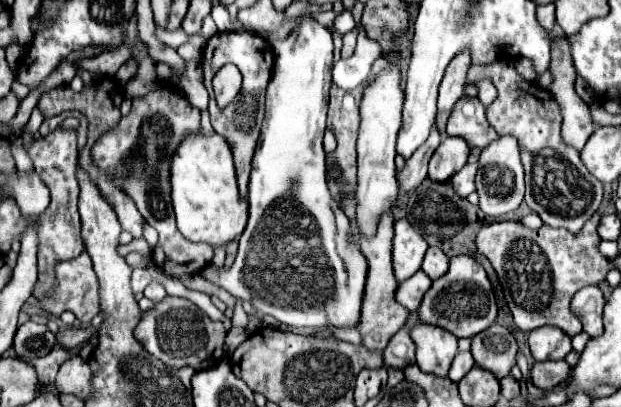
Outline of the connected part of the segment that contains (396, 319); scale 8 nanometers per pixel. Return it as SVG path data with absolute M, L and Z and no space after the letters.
M390 211L388 215L384 215L384 219L380 219L380 227L376 227L376 235L372 235L372 239L360 239L360 249L366 255L370 269L366 279L366 293L362 301L362 317L358 331L364 337L364 347L372 351L384 351L390 337L404 327L410 315L410 311L400 303L396 303L394 299L398 281L392 271L392 235L394 235L394 213Z

